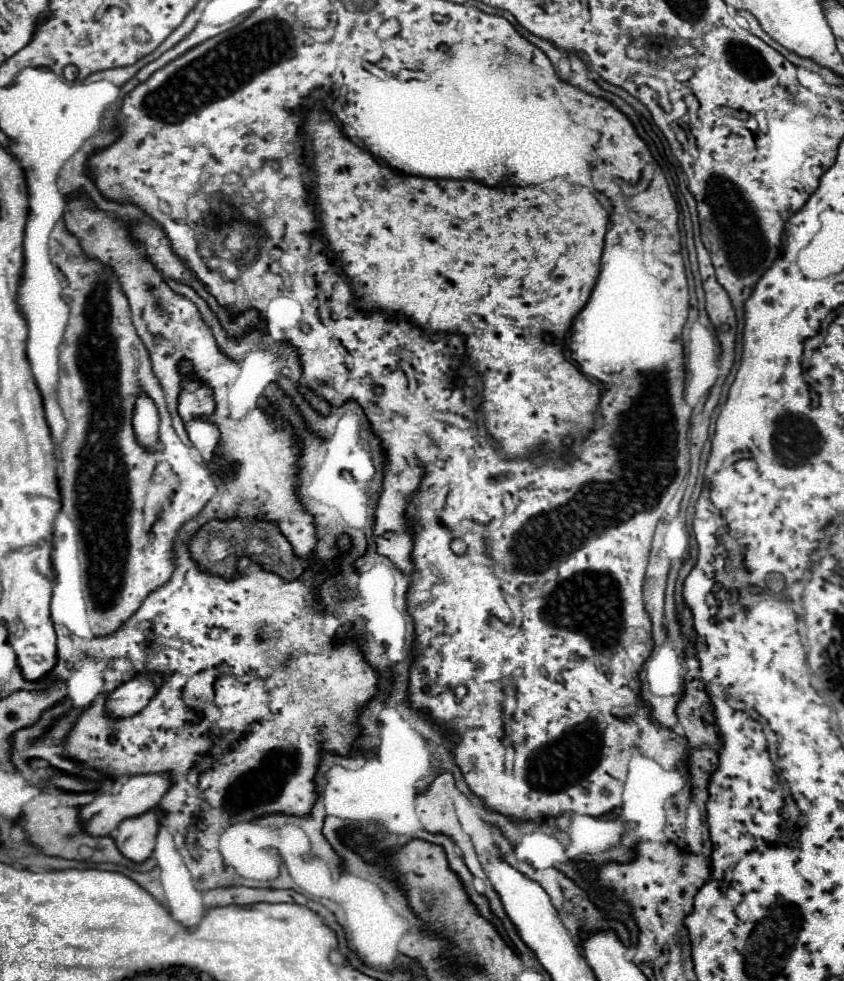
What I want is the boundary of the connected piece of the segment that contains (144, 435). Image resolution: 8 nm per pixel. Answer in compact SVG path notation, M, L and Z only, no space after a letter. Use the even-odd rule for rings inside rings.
M140 396L136 400L132 424L134 424L138 444L142 444L150 450L162 448L162 444L158 442L158 412L156 412L154 402L148 396Z

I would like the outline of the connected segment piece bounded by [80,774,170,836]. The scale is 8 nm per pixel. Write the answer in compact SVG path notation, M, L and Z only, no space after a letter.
M142 774L142 776L130 776L120 792L112 794L98 794L90 804L80 808L80 820L84 820L84 828L92 832L92 836L110 836L118 824L126 818L136 818L142 816L144 812L152 810L158 806L160 798L166 794L170 786L168 774Z

